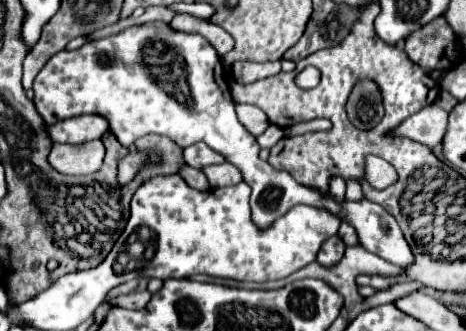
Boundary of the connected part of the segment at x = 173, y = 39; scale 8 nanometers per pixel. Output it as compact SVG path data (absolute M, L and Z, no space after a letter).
M160 21L128 27L116 35L90 41L76 51L56 53L34 79L32 89L34 107L44 123L94 113L108 121L108 131L126 147L148 133L166 135L180 147L204 141L234 165L250 185L254 195L254 203L250 203L252 219L258 227L268 227L284 215L284 211L302 203L326 209L350 223L356 229L358 243L366 251L398 267L412 263L410 247L404 243L396 219L384 207L368 199L338 203L330 193L326 195L314 187L300 185L288 171L276 171L268 161L258 157L260 147L256 137L250 135L236 117L220 57L208 39L198 33L174 31Z

